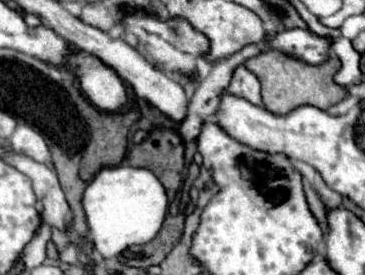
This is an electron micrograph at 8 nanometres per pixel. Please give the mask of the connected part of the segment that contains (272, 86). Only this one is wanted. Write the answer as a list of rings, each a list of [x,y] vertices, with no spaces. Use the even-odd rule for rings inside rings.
[[[269,49],[267,53],[247,59],[245,67],[253,71],[261,83],[265,109],[277,115],[285,115],[297,105],[305,105],[305,103],[317,105],[321,109],[329,109],[331,105],[337,105],[349,95],[347,87],[341,87],[333,81],[333,75],[341,67],[337,57],[329,57],[321,65],[305,65],[305,61],[297,61],[297,57],[285,57],[285,53],[277,53],[277,49]]]

